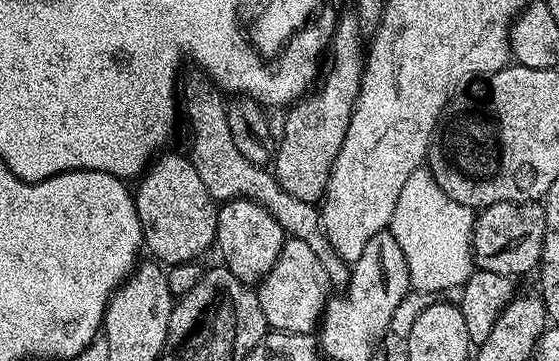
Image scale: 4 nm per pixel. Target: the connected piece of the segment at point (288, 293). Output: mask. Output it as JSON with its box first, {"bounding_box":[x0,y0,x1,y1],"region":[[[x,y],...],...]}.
{"bounding_box":[256,237,332,334],"region":[[[287,237],[282,245],[280,256],[276,256],[276,264],[272,264],[272,272],[268,272],[268,276],[264,276],[256,286],[267,327],[271,331],[297,334],[314,334],[319,329],[322,316],[328,310],[326,297],[330,290],[332,283],[328,272],[324,272],[324,264],[320,264],[320,256],[316,256],[316,252],[312,252],[304,240],[292,237]]]}

